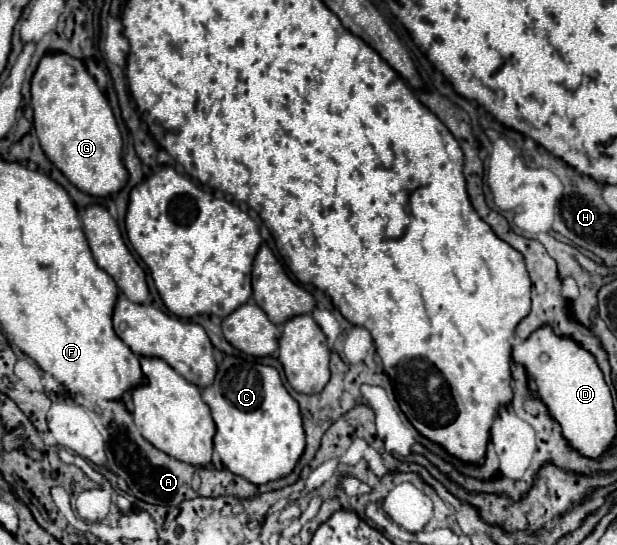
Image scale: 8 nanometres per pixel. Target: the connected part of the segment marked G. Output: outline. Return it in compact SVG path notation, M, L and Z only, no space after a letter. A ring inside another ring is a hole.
M46 52L32 76L30 94L34 130L48 160L82 192L92 196L116 194L128 180L122 164L122 136L106 96L82 60L66 52Z

